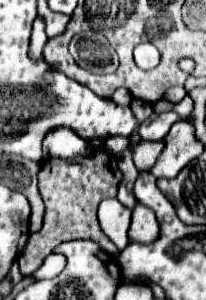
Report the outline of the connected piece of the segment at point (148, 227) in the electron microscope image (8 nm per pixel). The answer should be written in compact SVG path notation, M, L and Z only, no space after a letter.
M137 205L133 209L133 219L129 227L129 239L137 243L151 243L159 237L159 221L153 213L153 209L145 205Z

